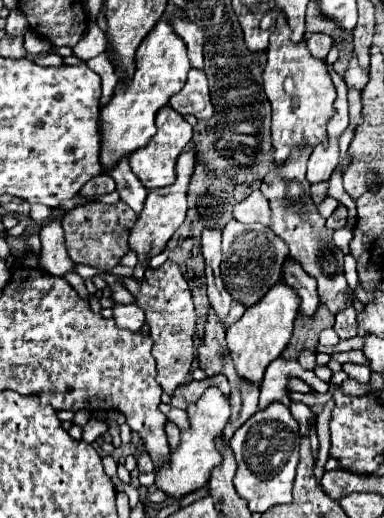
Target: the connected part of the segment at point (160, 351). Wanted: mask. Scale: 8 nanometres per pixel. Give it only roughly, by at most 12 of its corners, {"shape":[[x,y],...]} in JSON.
{"shape":[[180,266],[122,282],[144,310],[156,380],[188,382],[198,316]]}

